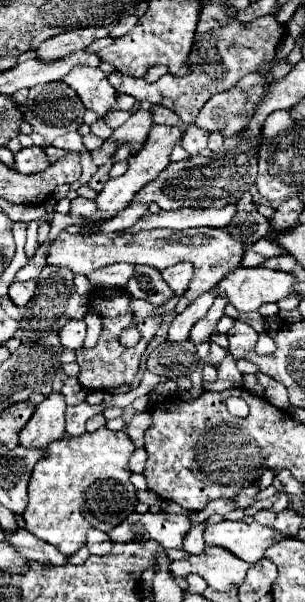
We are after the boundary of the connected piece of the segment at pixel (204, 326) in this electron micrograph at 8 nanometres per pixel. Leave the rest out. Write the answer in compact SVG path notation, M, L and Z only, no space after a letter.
M217 296L215 298L215 302L213 302L213 306L211 306L211 310L207 312L207 316L205 318L201 318L193 328L191 328L191 342L203 342L203 340L209 340L209 336L215 332L215 328L217 328L217 322L221 320L221 316L223 316L223 308L225 308L225 304L227 304L227 300L225 298L221 298L221 296Z

